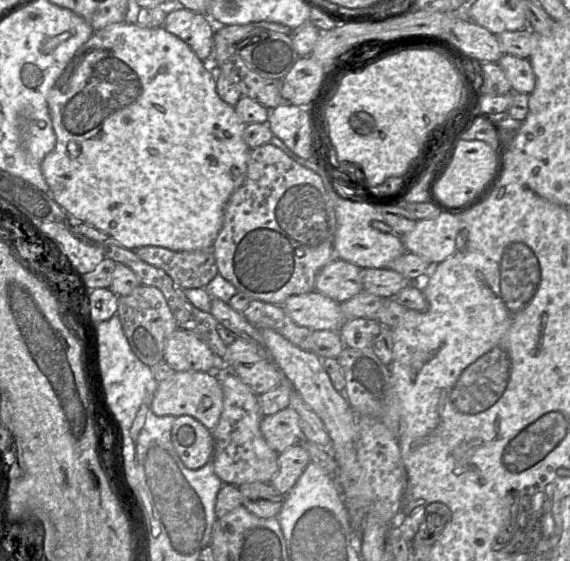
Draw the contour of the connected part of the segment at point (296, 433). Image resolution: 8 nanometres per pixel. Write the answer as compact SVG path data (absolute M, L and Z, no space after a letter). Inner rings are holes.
M291 407L264 416L260 422L260 430L268 445L277 453L300 443L303 439L299 415Z

